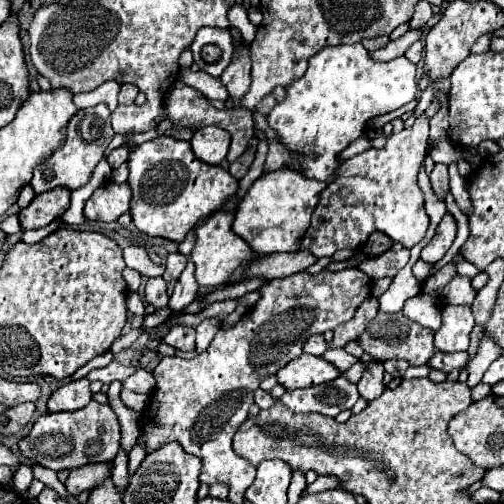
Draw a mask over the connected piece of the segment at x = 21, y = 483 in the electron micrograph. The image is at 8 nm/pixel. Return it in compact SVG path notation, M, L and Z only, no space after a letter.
M19 466L15 470L15 476L13 476L13 490L15 492L25 492L29 488L33 480L33 474L31 474L31 468L29 466Z

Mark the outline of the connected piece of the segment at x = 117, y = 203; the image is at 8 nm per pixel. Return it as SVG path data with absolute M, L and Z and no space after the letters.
M105 182L101 184L93 196L85 204L85 216L89 220L103 220L103 222L115 222L121 214L129 210L131 202L131 188L127 182Z

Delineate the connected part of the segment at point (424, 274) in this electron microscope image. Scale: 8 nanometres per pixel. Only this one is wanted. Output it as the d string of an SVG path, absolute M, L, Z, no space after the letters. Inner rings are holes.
M421 258L413 264L413 274L415 274L415 278L417 278L419 282L427 280L429 274L431 274L431 270L433 270L433 264L427 264L427 262L423 262Z

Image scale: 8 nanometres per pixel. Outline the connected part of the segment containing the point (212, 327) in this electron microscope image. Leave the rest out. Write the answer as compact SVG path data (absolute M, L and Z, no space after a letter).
M207 318L197 326L195 329L197 337L197 347L195 351L197 354L200 354L209 347L209 344L213 340L220 326L221 322L215 318Z

